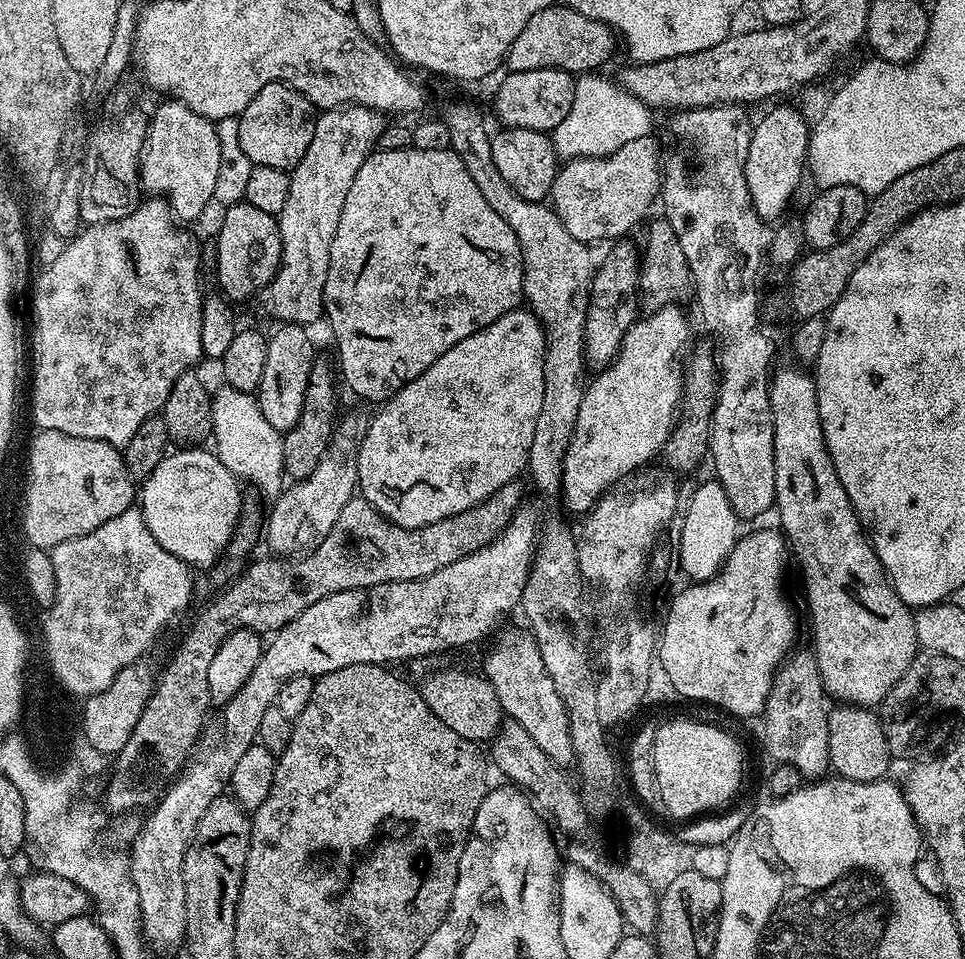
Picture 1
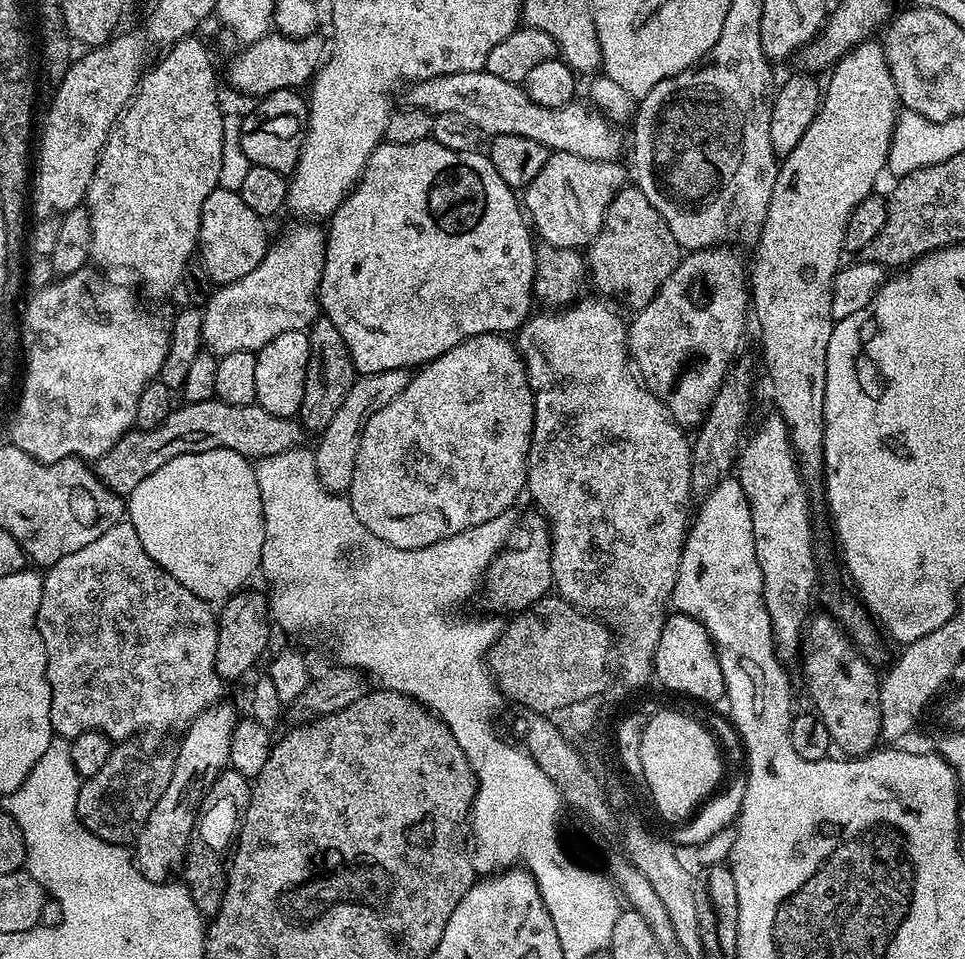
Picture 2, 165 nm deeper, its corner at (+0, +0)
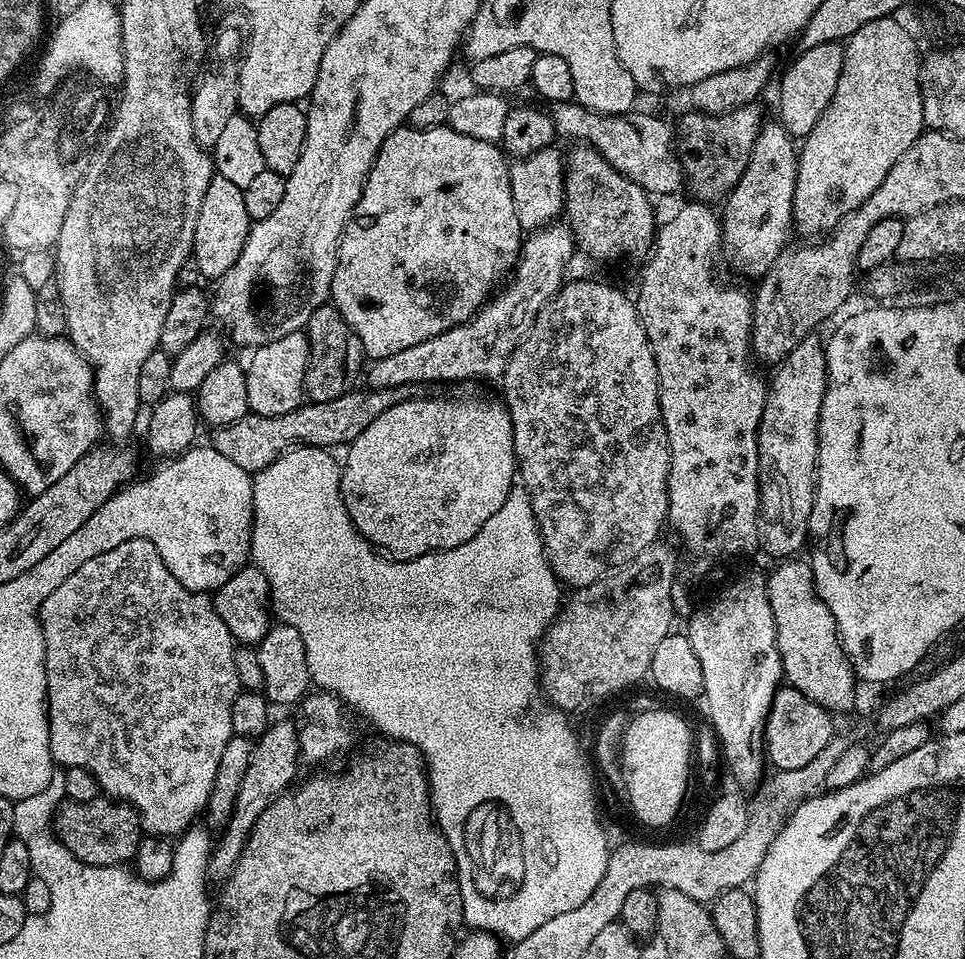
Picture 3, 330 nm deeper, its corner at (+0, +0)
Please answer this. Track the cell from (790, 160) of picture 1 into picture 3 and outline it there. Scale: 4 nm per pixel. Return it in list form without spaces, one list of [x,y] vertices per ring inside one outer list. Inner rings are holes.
[[[839,43],[823,44],[813,48],[804,48],[801,53],[801,56],[785,70],[784,77],[780,80],[780,116],[778,116],[778,123],[794,138],[808,136],[810,130],[814,130],[814,122],[818,122],[818,118],[822,118],[822,110],[826,110],[826,106],[830,106],[830,102],[834,98],[834,90],[838,86],[838,74],[842,74],[844,49]]]

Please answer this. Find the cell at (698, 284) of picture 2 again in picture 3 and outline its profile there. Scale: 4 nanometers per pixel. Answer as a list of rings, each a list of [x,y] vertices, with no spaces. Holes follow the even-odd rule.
[[[778,122],[765,123],[760,129],[758,138],[752,147],[750,162],[746,162],[746,170],[742,178],[732,187],[723,201],[722,223],[720,234],[722,248],[728,252],[728,260],[736,268],[741,268],[748,276],[759,278],[774,266],[774,262],[780,257],[780,253],[789,247],[788,235],[793,235],[792,203],[794,202],[796,175],[798,165],[798,144],[791,134]]]

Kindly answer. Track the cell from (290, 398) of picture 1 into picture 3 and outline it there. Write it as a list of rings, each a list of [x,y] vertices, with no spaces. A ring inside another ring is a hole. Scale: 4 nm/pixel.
[[[303,331],[286,334],[286,338],[278,338],[274,342],[266,342],[255,349],[246,360],[246,398],[248,410],[254,416],[281,416],[290,414],[290,410],[299,408],[305,403],[304,379],[308,364],[308,338]]]

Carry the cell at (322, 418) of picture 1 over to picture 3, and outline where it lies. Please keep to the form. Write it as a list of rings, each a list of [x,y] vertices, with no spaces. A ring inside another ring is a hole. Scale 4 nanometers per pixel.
[[[331,303],[314,310],[306,329],[308,338],[308,364],[304,379],[305,397],[311,403],[333,401],[353,391],[354,382],[361,377],[364,365],[364,348],[361,340],[350,330],[347,322]],[[361,370],[361,372],[360,372]]]

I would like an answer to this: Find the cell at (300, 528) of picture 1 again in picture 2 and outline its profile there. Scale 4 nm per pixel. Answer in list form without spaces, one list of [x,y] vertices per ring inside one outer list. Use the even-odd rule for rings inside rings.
[[[407,368],[382,370],[378,374],[355,377],[345,402],[339,407],[330,424],[319,433],[320,441],[317,442],[316,448],[314,447],[316,473],[325,490],[337,494],[347,493],[354,474],[354,462],[358,458],[358,446],[364,429],[364,421],[369,416],[373,416],[382,406],[386,406],[388,400],[398,398],[398,394],[406,390],[409,379],[410,372]]]

